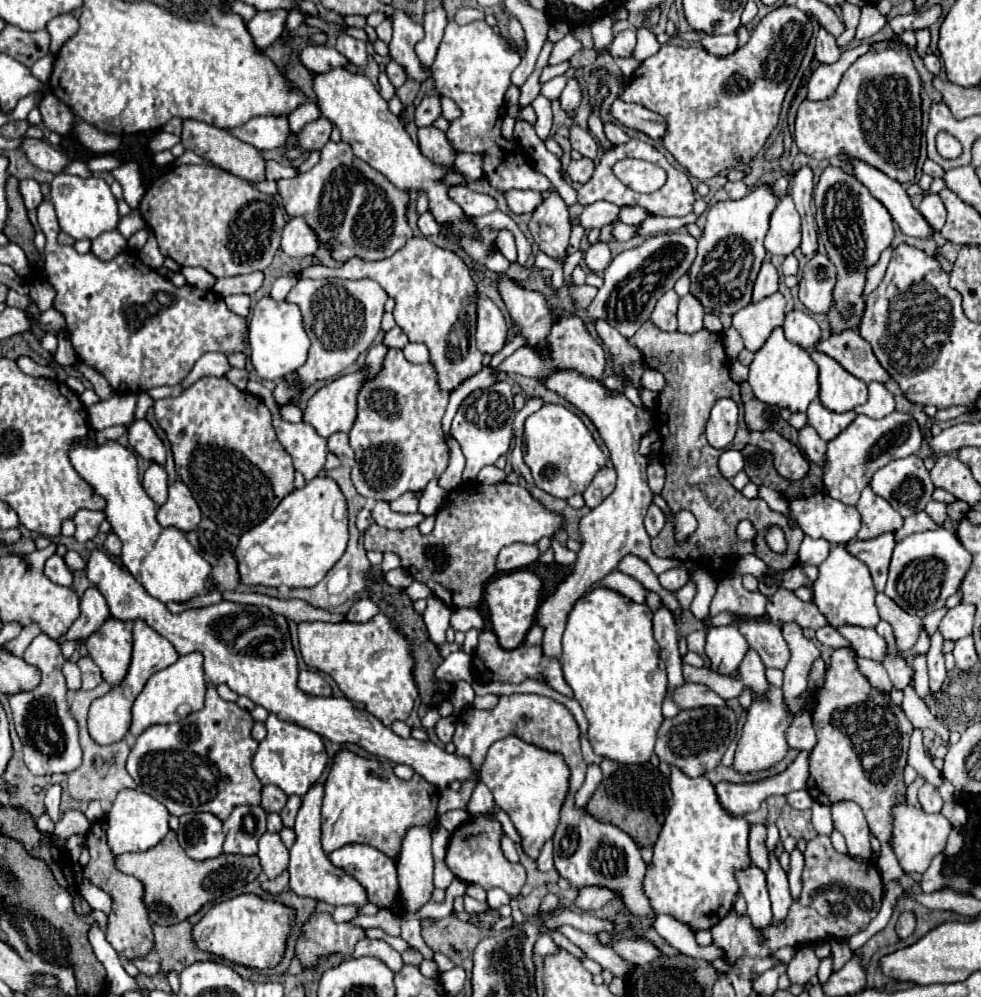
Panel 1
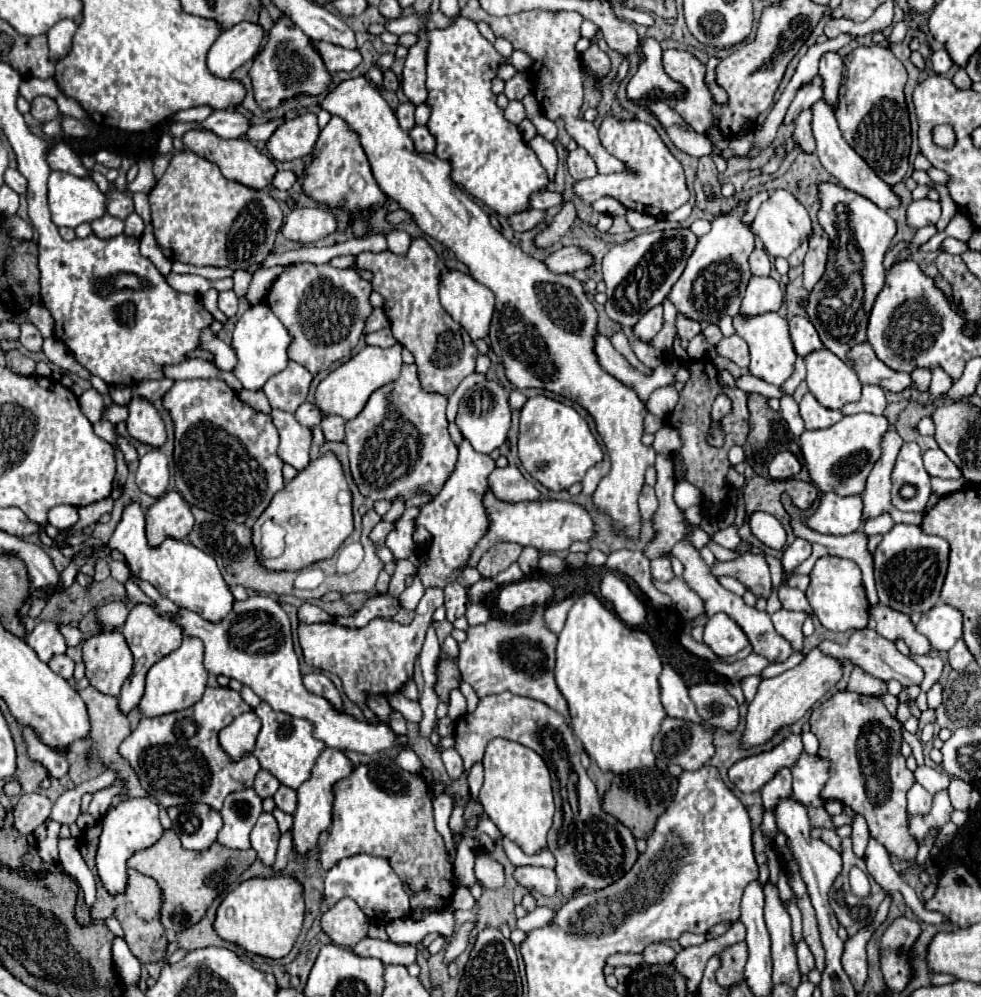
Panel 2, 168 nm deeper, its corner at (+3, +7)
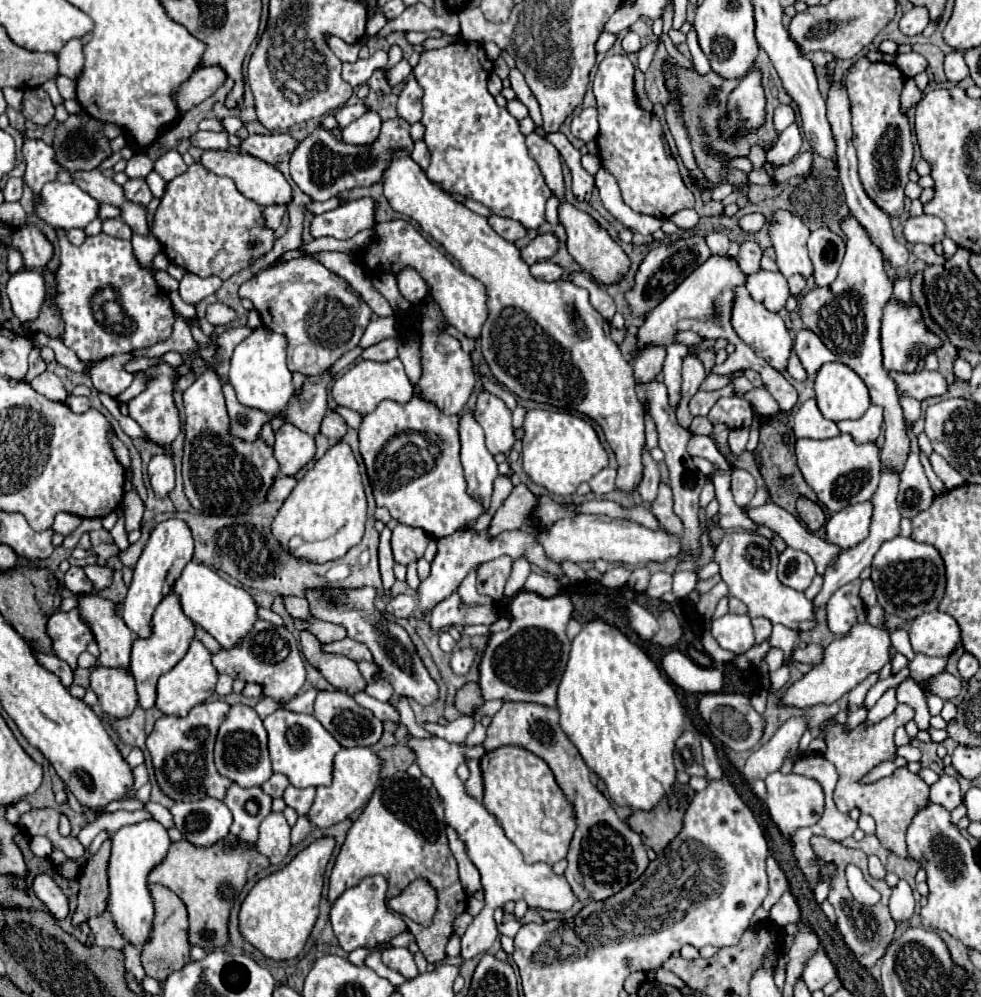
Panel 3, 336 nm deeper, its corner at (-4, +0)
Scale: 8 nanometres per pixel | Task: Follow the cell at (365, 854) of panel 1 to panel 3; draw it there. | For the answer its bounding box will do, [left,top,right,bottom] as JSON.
[330,877,406,951]

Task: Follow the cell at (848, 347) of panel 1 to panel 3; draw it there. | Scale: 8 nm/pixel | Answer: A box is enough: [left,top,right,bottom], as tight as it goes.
[890,371,948,401]

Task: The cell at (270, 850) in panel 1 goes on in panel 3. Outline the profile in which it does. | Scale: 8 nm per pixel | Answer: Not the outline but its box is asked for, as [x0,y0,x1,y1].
[256,813,290,865]

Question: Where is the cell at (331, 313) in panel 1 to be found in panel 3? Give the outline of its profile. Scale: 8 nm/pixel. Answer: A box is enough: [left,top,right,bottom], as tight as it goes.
[240,255,372,375]

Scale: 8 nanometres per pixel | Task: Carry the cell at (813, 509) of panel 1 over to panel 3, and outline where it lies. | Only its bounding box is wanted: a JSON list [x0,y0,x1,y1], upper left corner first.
[826,503,872,549]

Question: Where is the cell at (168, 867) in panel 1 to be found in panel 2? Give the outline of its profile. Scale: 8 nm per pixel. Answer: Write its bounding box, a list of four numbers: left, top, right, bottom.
[127,830,257,932]

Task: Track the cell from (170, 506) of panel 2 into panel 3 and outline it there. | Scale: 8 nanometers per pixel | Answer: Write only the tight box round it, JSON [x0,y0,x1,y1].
[122,519,194,639]

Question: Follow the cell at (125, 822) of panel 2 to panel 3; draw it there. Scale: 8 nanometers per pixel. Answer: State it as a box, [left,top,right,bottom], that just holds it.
[108,821,170,949]

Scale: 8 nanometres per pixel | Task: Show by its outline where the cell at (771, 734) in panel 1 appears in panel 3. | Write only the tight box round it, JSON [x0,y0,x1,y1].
[784,623,890,707]

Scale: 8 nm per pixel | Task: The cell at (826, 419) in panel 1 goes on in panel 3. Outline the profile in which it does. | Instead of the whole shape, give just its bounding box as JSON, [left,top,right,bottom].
[792,399,840,439]

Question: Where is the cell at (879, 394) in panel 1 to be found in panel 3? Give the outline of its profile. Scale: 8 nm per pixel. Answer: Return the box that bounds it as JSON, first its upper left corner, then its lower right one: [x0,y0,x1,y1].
[838,405,882,443]

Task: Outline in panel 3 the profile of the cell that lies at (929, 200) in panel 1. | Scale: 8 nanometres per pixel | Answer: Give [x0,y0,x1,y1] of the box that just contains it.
[904,215,944,245]

